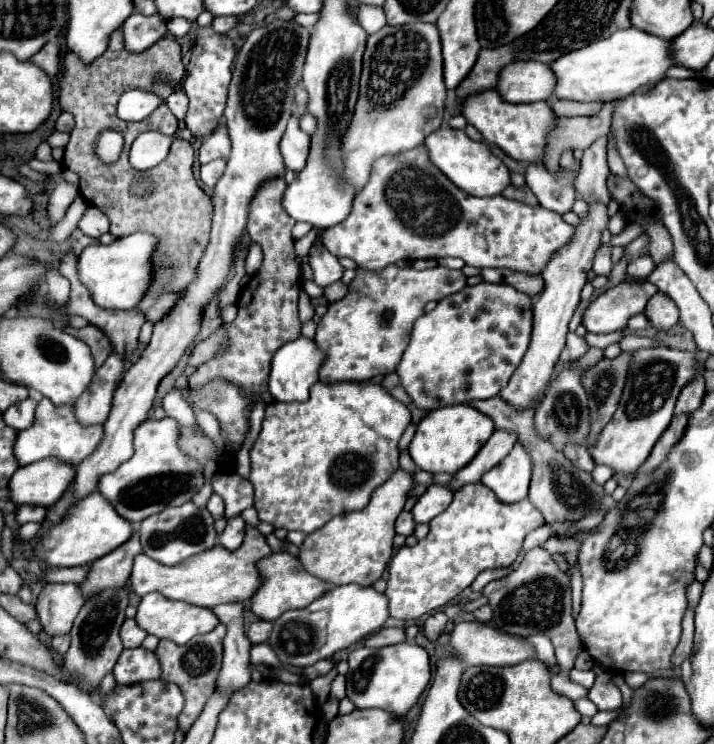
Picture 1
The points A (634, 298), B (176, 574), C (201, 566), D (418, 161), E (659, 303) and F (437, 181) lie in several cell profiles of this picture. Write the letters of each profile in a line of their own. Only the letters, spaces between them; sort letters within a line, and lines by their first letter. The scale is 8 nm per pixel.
A
B C
D F
E

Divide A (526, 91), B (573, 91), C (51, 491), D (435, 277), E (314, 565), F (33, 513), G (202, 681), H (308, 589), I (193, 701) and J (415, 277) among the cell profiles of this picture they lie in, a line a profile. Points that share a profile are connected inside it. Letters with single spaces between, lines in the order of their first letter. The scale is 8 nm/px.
A
B
C
D J
E
F
G I
H

